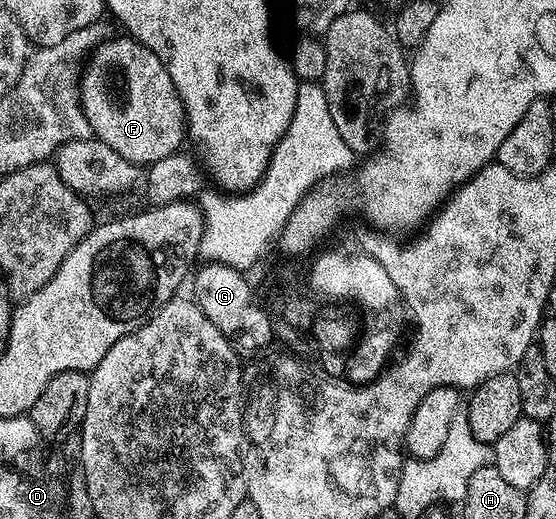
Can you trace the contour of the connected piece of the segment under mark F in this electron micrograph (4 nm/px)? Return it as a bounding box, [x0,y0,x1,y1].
[80,38,186,165]

